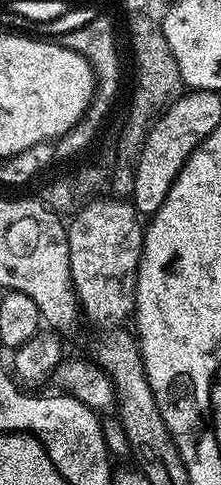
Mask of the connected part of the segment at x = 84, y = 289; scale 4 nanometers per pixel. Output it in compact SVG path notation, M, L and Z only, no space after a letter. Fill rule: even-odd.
M100 198L92 204L87 204L66 225L67 241L69 242L69 266L71 281L75 287L75 297L79 299L82 315L100 324L103 330L111 330L123 319L130 317L135 310L135 287L139 277L139 259L143 253L144 225L139 225L140 217L135 211L135 205L123 200L107 200Z

